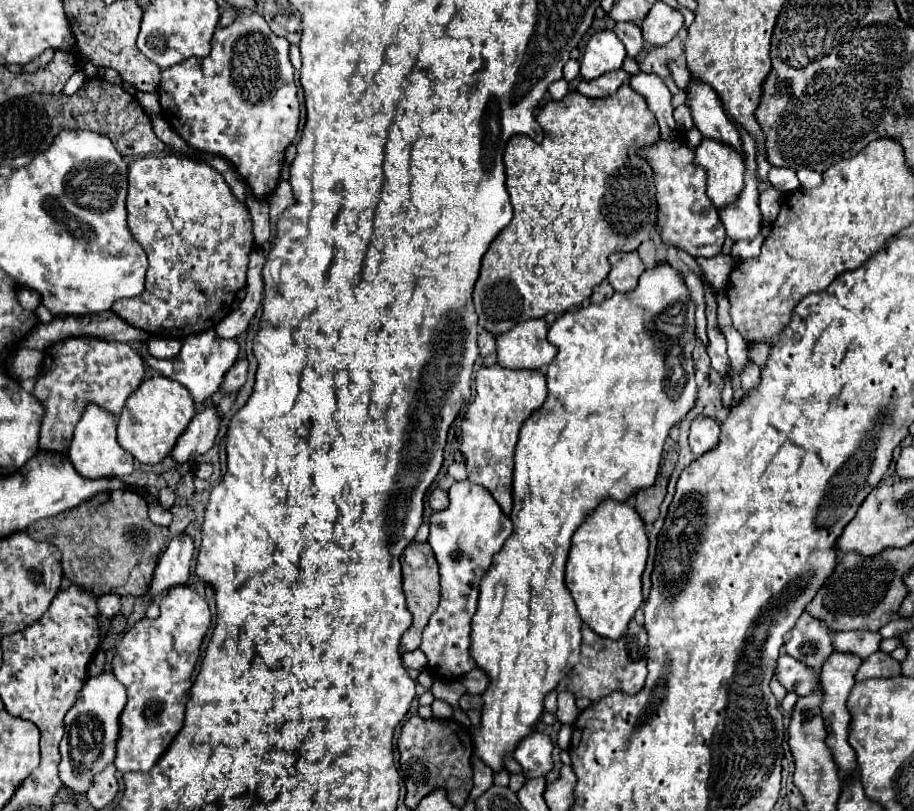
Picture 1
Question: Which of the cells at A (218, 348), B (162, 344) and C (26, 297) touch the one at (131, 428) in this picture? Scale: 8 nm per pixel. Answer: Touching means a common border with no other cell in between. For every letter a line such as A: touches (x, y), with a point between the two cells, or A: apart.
A: touches (181, 384)
B: apart
C: apart

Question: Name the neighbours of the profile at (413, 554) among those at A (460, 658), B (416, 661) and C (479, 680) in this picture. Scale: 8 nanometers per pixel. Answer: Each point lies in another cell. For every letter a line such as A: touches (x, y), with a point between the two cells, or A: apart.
A: touches (439, 590)
B: touches (411, 649)
C: apart

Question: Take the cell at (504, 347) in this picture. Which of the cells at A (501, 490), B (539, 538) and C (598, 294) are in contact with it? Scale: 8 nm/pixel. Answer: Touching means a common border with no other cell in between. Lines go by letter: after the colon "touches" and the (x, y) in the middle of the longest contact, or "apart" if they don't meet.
A: touches (519, 367)
B: touches (554, 345)
C: apart

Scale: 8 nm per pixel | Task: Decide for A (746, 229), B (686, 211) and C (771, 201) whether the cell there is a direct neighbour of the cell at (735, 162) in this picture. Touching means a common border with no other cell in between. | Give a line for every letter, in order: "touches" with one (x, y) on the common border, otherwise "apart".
A: touches (743, 183)
B: touches (705, 180)
C: apart

